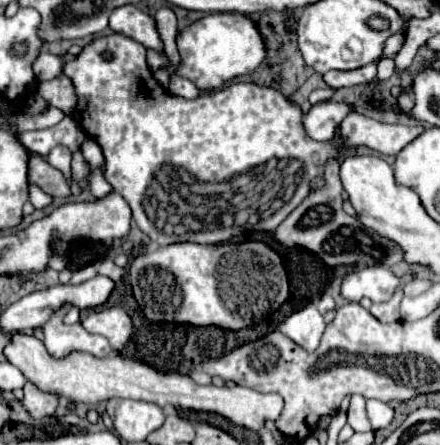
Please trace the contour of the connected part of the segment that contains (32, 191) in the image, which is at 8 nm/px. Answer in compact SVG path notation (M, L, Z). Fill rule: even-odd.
M35 185L29 187L29 197L31 197L31 203L35 205L35 209L45 209L45 207L49 207L49 205L53 203L53 197L47 195L47 193L43 193L43 191L41 191L39 187L35 187Z

